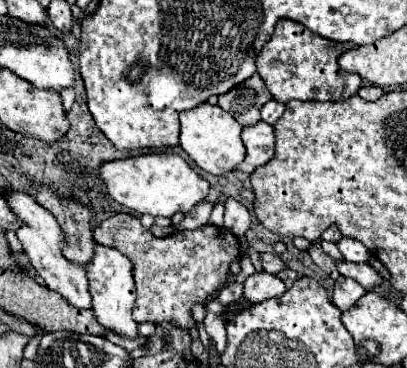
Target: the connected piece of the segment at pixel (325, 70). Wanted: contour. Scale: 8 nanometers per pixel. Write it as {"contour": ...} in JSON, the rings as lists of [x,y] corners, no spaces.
{"contour":[[[281,20],[273,30],[271,40],[259,52],[255,66],[265,86],[269,88],[271,96],[277,102],[283,104],[289,100],[337,102],[355,96],[357,90],[361,88],[361,78],[349,76],[337,64],[337,58],[351,48],[355,48],[355,44],[323,40],[321,36],[315,36],[309,28],[303,28],[303,24],[295,24],[293,20]]]}

